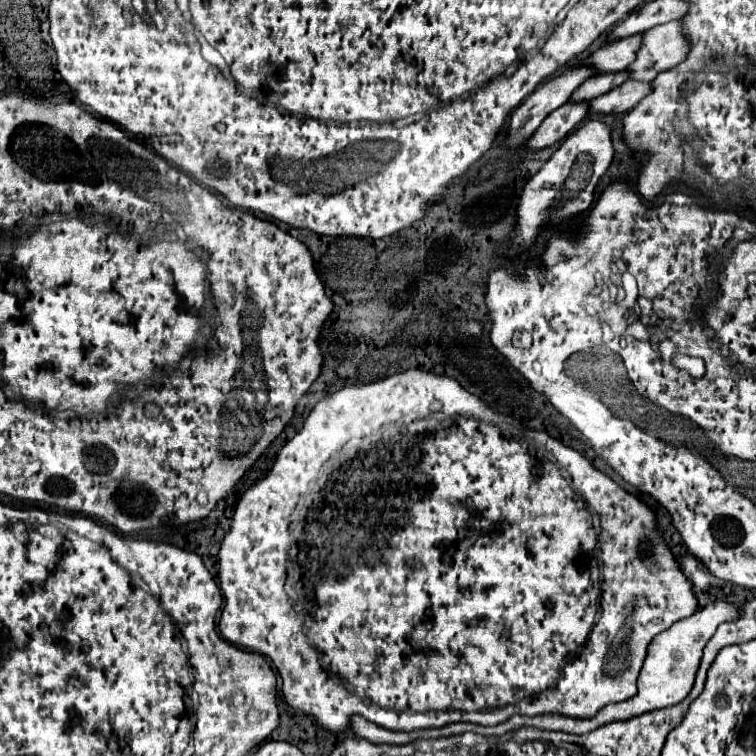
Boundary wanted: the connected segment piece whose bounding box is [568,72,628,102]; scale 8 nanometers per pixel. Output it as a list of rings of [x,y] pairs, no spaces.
[[[616,72],[616,74],[602,74],[602,76],[592,76],[588,80],[584,80],[576,92],[570,96],[568,102],[576,102],[576,100],[592,100],[616,86],[620,86],[622,82],[626,82],[628,76],[624,72]]]

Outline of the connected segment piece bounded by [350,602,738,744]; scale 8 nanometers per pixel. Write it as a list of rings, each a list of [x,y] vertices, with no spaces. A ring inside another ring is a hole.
[[[714,602],[708,604],[706,608],[694,612],[692,616],[676,622],[672,628],[668,628],[666,632],[662,632],[660,636],[656,636],[656,640],[652,640],[650,648],[648,648],[648,656],[644,660],[644,668],[640,670],[638,676],[638,694],[632,700],[624,700],[624,704],[608,704],[604,706],[596,716],[588,718],[588,720],[572,720],[570,716],[552,716],[552,714],[544,714],[544,716],[512,716],[508,718],[508,722],[504,724],[496,724],[496,726],[478,726],[478,724],[468,724],[468,722],[460,722],[460,724],[446,724],[442,728],[426,728],[426,730],[416,730],[416,732],[394,732],[394,730],[384,730],[372,722],[368,722],[362,716],[354,716],[350,720],[350,730],[372,742],[372,744],[408,744],[414,742],[418,738],[440,738],[440,736],[452,736],[452,734],[462,734],[462,732],[476,732],[482,736],[502,736],[510,730],[522,728],[522,726],[534,726],[540,730],[562,730],[562,732],[570,732],[570,734],[584,734],[584,732],[592,732],[608,722],[614,720],[626,720],[632,716],[640,716],[648,710],[658,710],[658,708],[668,708],[674,706],[678,702],[682,702],[694,684],[694,676],[696,670],[700,666],[702,660],[702,648],[706,646],[706,642],[712,638],[712,634],[716,632],[716,628],[722,622],[728,620],[736,620],[738,610],[736,606],[728,604],[728,602]]]

